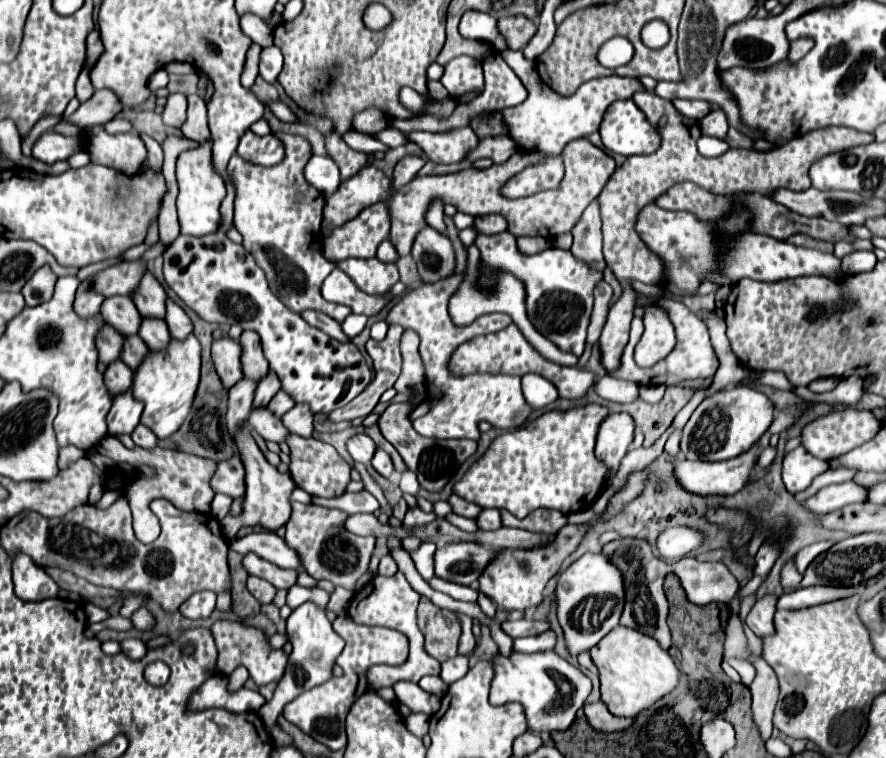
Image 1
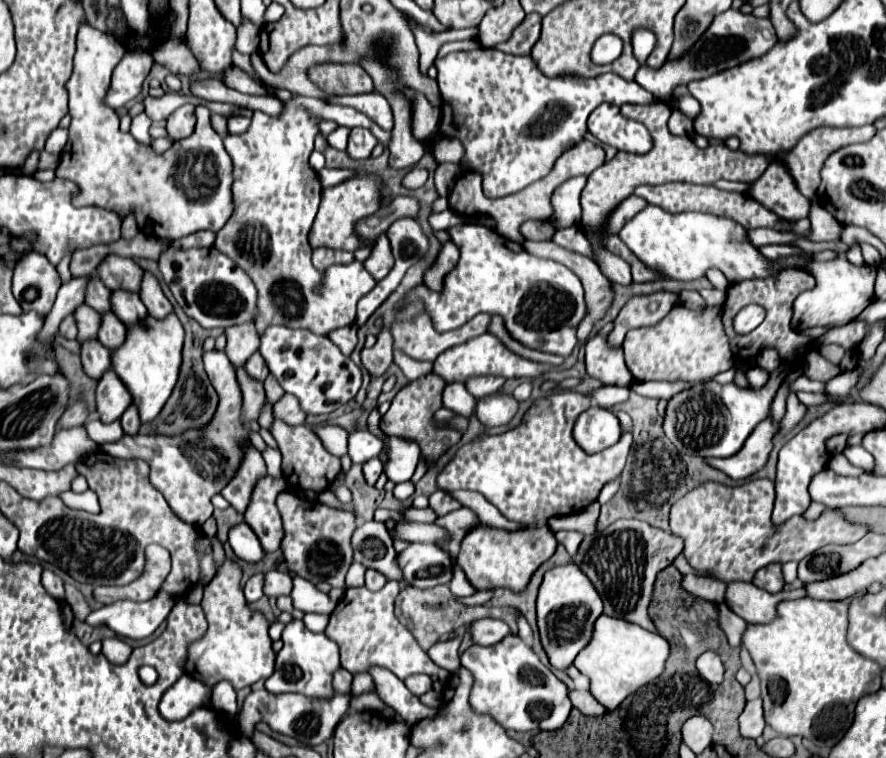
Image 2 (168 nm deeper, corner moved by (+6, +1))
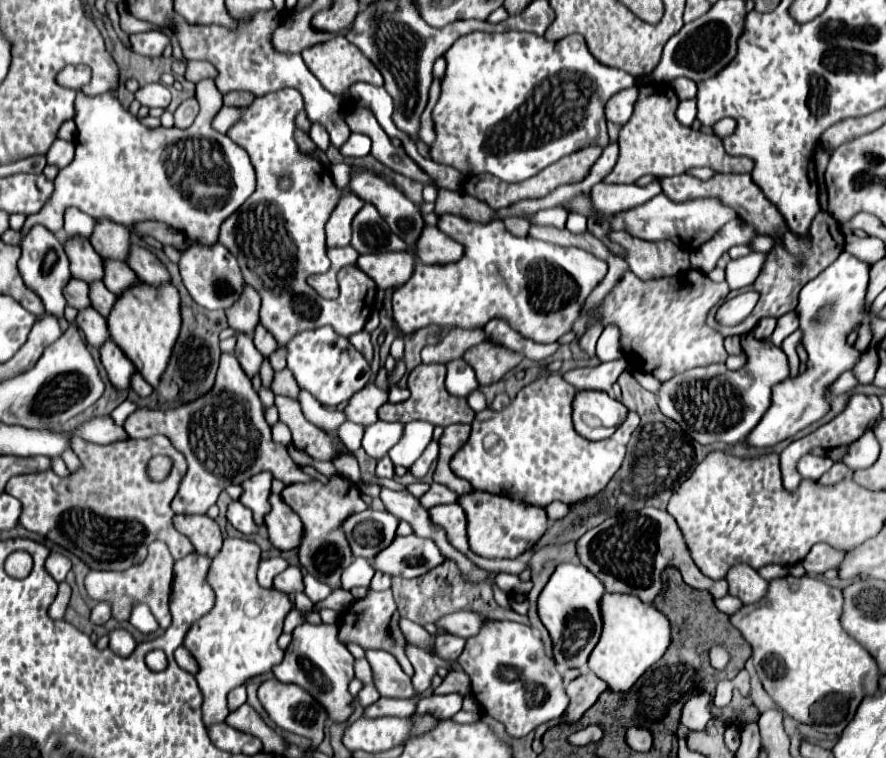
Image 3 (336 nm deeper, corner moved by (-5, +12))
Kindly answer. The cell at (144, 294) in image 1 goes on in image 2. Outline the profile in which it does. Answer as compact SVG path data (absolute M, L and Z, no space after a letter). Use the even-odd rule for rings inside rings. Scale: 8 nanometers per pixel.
M107 255L99 265L97 265L97 277L109 287L111 291L115 289L125 289L125 291L139 291L143 269L127 257L119 255Z

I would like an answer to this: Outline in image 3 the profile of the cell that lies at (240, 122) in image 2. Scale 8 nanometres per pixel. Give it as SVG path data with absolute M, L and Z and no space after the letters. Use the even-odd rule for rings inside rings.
M222 106L220 112L216 114L216 120L212 122L212 126L214 126L218 132L226 134L226 132L240 120L240 116L242 116L242 110L240 110L240 108L228 108L228 106Z

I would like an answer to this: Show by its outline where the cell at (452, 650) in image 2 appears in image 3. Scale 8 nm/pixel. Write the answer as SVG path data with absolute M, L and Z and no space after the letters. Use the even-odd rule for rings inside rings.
M438 634L436 636L436 650L438 650L440 658L456 660L462 654L464 646L466 646L466 640L460 636L454 636L454 634Z

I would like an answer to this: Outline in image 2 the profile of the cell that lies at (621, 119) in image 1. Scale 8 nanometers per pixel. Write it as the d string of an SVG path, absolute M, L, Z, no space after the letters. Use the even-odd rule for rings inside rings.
M599 105L589 117L589 131L601 143L613 145L617 151L643 155L653 147L649 131L641 123L623 117L617 105Z

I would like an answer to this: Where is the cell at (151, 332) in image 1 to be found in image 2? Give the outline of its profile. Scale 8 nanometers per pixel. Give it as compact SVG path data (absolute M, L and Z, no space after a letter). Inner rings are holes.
M111 291L111 295L113 295L113 313L125 325L133 325L139 319L147 317L147 309L141 303L139 295L129 295L129 291Z

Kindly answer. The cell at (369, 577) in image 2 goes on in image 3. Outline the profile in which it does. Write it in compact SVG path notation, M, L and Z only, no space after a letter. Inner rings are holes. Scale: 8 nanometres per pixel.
M376 572L374 578L372 578L370 588L372 588L372 590L388 590L390 584L392 584L392 576L388 576L388 574L384 574L384 572Z

